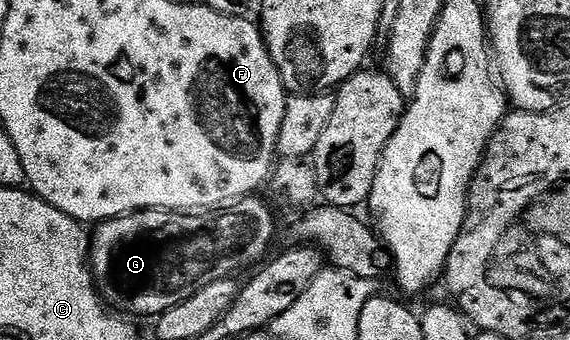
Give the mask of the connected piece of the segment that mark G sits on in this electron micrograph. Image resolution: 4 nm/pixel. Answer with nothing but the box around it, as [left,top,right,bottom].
[89,195,273,318]

